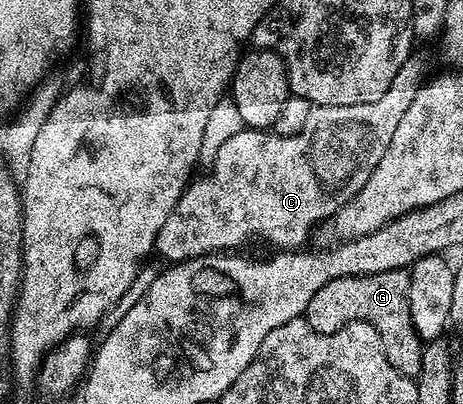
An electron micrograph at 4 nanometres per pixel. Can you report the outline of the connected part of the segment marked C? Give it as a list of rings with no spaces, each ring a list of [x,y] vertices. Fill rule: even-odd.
[[[416,55],[410,56],[406,59],[406,63],[402,63],[402,67],[398,67],[398,75],[394,75],[394,83],[390,83],[390,87],[386,87],[386,95],[382,95],[382,99],[374,99],[374,103],[354,103],[350,107],[315,106],[306,119],[306,127],[302,127],[302,131],[298,131],[298,135],[283,137],[266,129],[242,128],[236,135],[222,144],[222,147],[219,147],[216,158],[213,159],[207,170],[209,171],[208,178],[197,176],[184,190],[184,194],[178,199],[174,211],[170,211],[166,223],[162,223],[162,231],[158,231],[155,252],[161,253],[166,259],[165,262],[175,263],[188,261],[192,257],[206,257],[213,251],[236,251],[239,250],[236,249],[239,245],[244,245],[247,241],[265,241],[268,245],[276,245],[272,247],[280,251],[296,251],[307,246],[304,244],[307,243],[312,228],[322,224],[324,220],[327,222],[329,219],[335,218],[336,212],[350,199],[354,199],[358,195],[358,191],[362,191],[366,179],[370,179],[370,175],[374,175],[374,167],[378,167],[378,163],[382,163],[382,155],[386,155],[386,147],[390,147],[390,139],[394,139],[394,131],[398,128],[398,123],[402,123],[402,115],[406,115],[410,103],[414,103],[414,95],[418,95],[420,86],[426,80],[424,65],[418,57]]]

